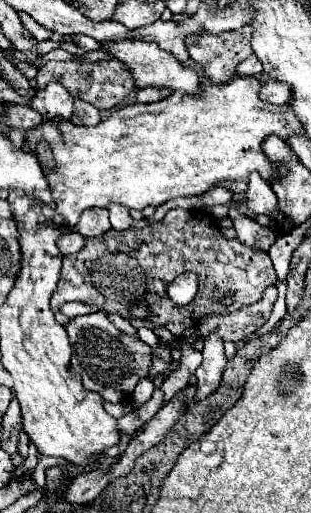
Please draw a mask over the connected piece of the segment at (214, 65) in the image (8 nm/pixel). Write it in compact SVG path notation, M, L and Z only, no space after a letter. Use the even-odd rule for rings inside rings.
M249 25L219 35L203 33L195 45L187 47L187 53L195 63L203 67L205 75L219 85L227 83L233 77L237 65L253 53L249 41L251 41Z

